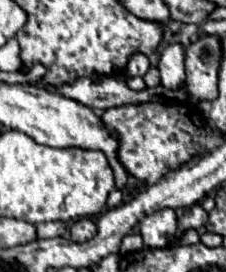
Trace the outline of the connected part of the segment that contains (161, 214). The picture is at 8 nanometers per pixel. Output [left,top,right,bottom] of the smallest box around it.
[139,208,177,250]

